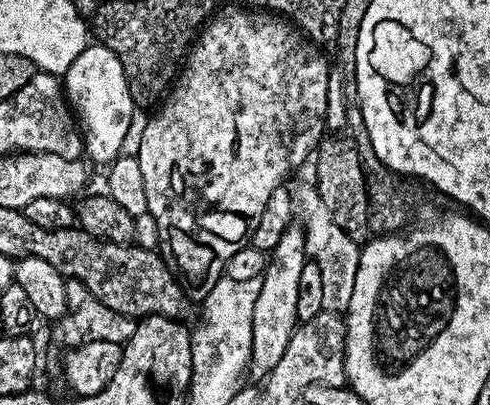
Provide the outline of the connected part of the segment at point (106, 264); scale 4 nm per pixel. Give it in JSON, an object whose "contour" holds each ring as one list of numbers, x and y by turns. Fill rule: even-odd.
{"contour":[[27,219,27,256,45,260,45,264,59,271,64,279,85,284,105,308,126,314,132,320,142,320,152,314,179,320,187,310,187,298,175,283,172,267,162,253,154,249,138,244,102,242,82,228,46,230]]}

